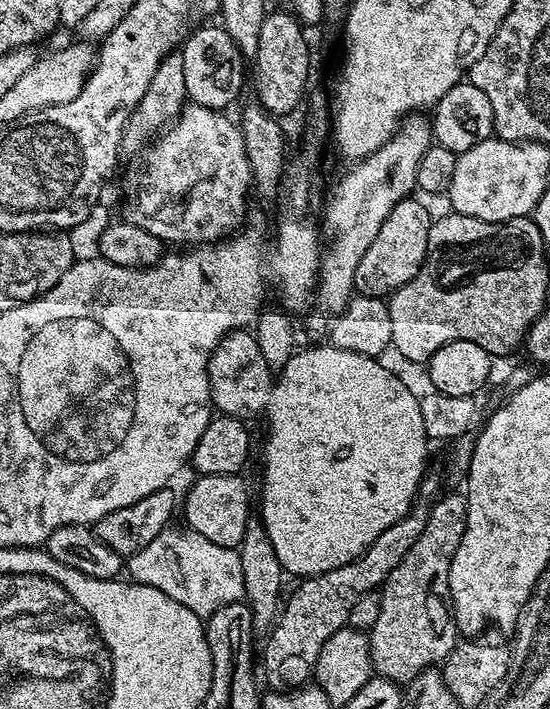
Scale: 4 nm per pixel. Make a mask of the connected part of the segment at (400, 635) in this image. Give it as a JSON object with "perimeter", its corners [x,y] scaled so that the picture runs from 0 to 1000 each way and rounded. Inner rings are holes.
{"perimeter":[[[842,693],[802,698],[782,719],[782,731],[775,731],[775,742],[767,742],[767,753],[760,753],[760,764],[745,770],[738,787],[731,787],[731,793],[724,793],[724,798],[716,798],[698,817],[689,831],[695,862],[687,866],[687,877],[680,877],[676,890],[669,893],[682,952],[700,953],[704,959],[718,959],[735,968],[771,944],[805,938],[807,929],[829,914],[833,887],[829,872],[822,867],[815,817],[818,793],[825,787],[825,776],[833,776],[833,764],[840,764],[849,729],[851,701]]]}

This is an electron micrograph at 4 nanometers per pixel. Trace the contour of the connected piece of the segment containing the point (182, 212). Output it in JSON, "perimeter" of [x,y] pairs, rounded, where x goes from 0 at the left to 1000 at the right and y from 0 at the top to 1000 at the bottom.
{"perimeter":[[[336,145],[327,162],[267,205],[258,217],[262,228],[247,243],[247,261],[240,265],[238,315],[313,347],[391,344],[424,331],[445,315],[451,269],[456,272],[462,265],[458,241],[435,173],[407,162],[415,161],[391,152]]]}

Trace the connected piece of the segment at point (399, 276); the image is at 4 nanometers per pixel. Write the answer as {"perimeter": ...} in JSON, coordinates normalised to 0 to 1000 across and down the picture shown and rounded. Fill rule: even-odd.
{"perimeter":[[[744,279],[724,285],[724,291],[716,291],[716,296],[709,296],[709,307],[702,307],[702,313],[695,313],[695,324],[687,324],[687,330],[680,334],[680,341],[673,341],[665,358],[658,358],[658,370],[651,370],[651,381],[644,381],[644,408],[653,416],[704,420],[731,403],[738,403],[738,398],[745,398],[753,392],[753,386],[760,386],[760,381],[775,364],[775,341],[782,336],[782,319],[789,305],[787,300],[778,300],[778,293],[767,283],[756,281]]]}

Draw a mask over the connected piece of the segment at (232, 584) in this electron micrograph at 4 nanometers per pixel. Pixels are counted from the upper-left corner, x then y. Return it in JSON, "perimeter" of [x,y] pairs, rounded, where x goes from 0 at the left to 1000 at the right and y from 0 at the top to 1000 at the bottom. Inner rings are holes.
{"perimeter":[[[320,743],[300,745],[287,759],[280,759],[280,764],[273,764],[273,770],[231,786],[231,817],[295,832],[295,838],[316,843],[316,849],[331,849],[338,860],[353,860],[353,866],[367,872],[387,869],[404,860],[404,855],[438,850],[445,838],[435,777],[396,770],[358,750]]]}

